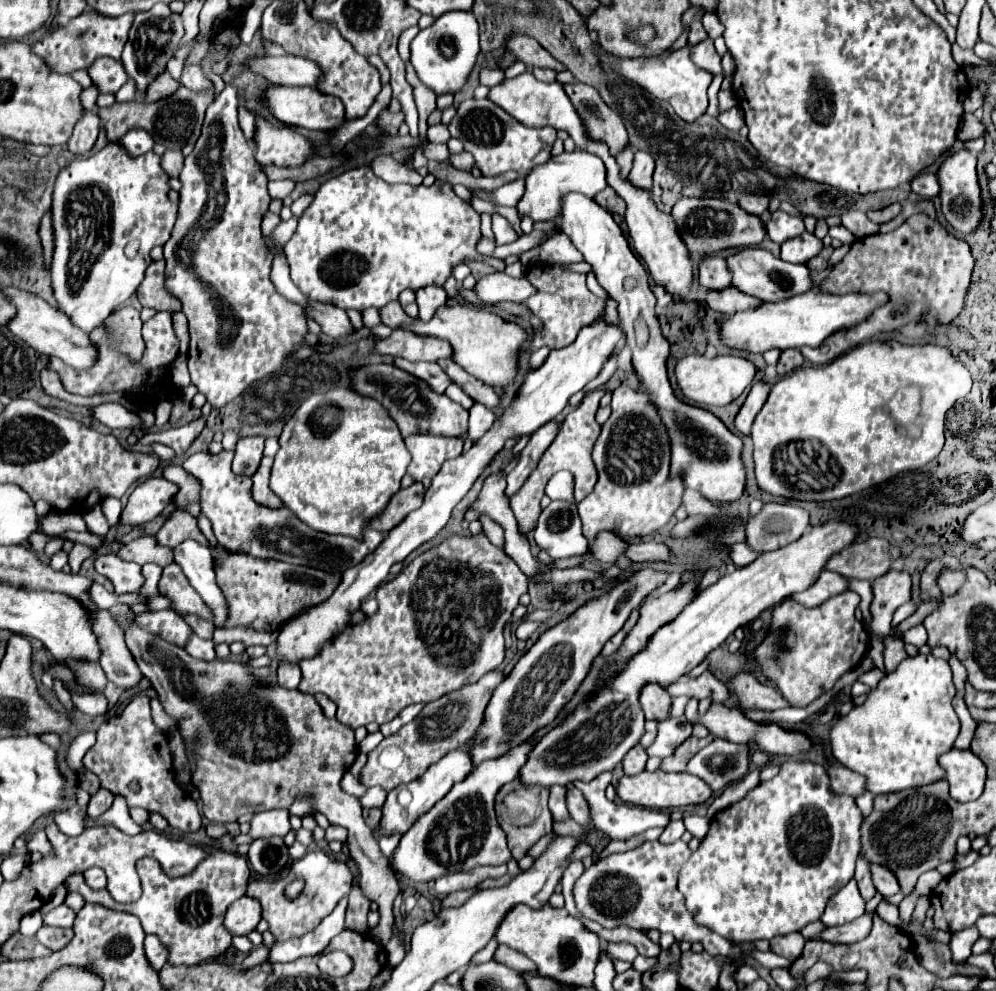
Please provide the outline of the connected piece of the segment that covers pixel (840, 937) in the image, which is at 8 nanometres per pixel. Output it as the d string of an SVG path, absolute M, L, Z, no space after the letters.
M875 912L863 914L863 916L859 916L859 920L853 920L851 924L843 924L843 926L835 926L835 928L825 928L817 936L813 936L811 940L823 940L823 942L831 942L831 944L851 944L851 942L863 940L869 934L869 930L871 930L873 914Z

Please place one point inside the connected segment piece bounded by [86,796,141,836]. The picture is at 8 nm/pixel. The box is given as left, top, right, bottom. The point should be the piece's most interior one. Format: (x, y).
(118, 814)

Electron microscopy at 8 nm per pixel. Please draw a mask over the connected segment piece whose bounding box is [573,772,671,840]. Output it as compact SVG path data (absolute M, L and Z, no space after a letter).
M603 772L599 774L595 780L591 782L573 782L575 788L579 788L591 808L591 828L589 830L595 830L595 832L601 832L601 834L607 834L611 840L627 840L639 832L645 832L649 828L655 828L655 826L661 826L665 828L671 818L667 812L657 812L657 810L645 810L645 808L639 808L639 806L622 803L615 804L611 800L605 798L605 789L611 783L612 773Z

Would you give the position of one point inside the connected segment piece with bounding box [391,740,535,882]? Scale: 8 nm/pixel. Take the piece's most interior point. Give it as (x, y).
(461, 832)

